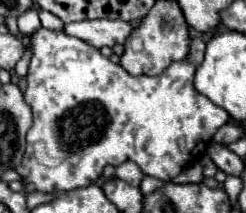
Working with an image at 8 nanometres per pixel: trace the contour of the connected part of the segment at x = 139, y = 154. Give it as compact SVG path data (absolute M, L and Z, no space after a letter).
M36 31L32 35L32 61L28 67L28 87L24 91L26 103L34 113L34 125L28 131L24 159L16 167L16 173L24 183L24 193L52 193L88 187L98 181L106 165L116 167L124 161L134 161L144 175L172 181L184 167L200 161L216 129L230 119L222 107L214 105L194 89L194 73L204 59L204 49L204 41L194 37L188 55L182 61L172 63L164 73L158 77L134 77L122 65L112 63L96 47L78 37L68 37L64 31Z

